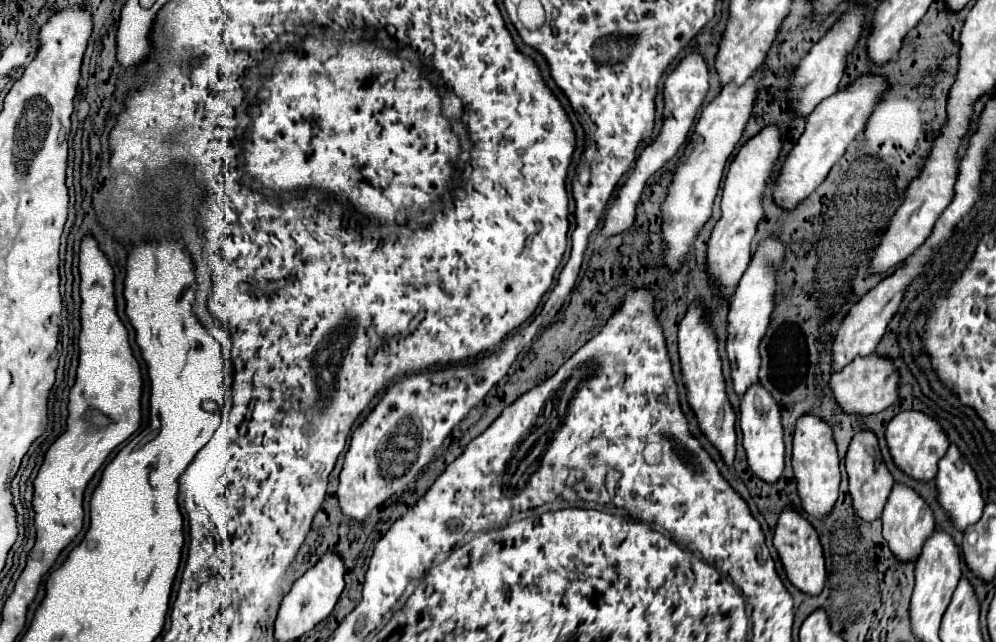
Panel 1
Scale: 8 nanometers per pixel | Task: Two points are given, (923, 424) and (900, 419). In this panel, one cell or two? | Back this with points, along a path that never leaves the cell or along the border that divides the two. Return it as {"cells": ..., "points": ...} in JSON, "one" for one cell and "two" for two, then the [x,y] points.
{"cells":"one","points":[[921,420]]}

